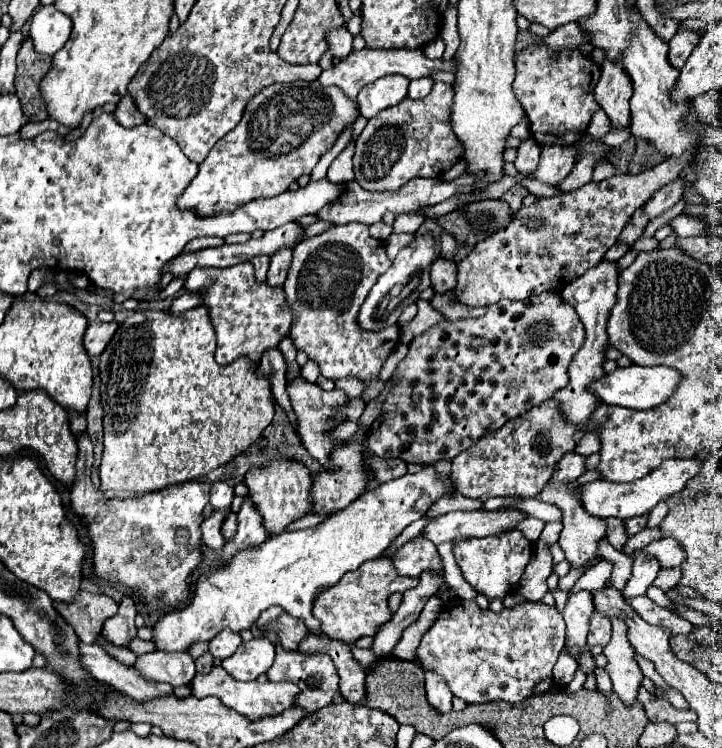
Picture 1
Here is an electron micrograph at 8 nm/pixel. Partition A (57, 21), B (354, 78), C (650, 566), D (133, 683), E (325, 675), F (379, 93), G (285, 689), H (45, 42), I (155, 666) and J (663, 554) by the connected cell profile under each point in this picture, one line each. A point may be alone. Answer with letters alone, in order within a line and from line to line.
A H
B
C
D
E
F
G
I
J

